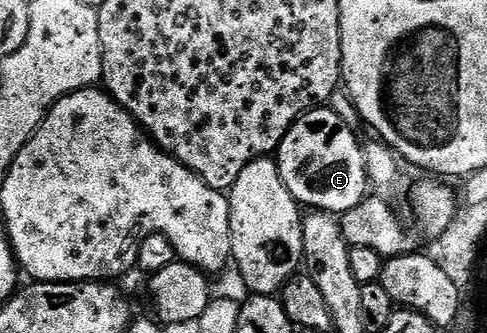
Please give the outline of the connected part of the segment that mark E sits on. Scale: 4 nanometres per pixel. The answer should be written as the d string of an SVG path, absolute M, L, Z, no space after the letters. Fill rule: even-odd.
M329 106L313 108L302 117L279 144L279 173L293 198L308 209L342 214L353 210L369 192L364 145L359 144L356 129L349 127Z

